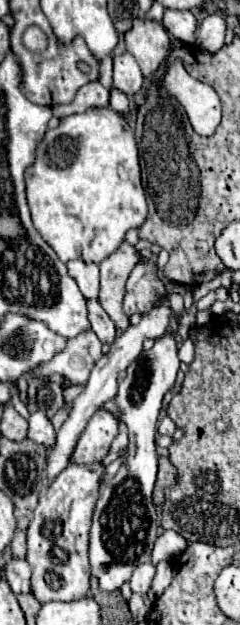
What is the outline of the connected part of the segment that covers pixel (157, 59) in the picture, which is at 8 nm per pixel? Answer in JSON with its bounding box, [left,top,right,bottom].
[126,18,170,78]

